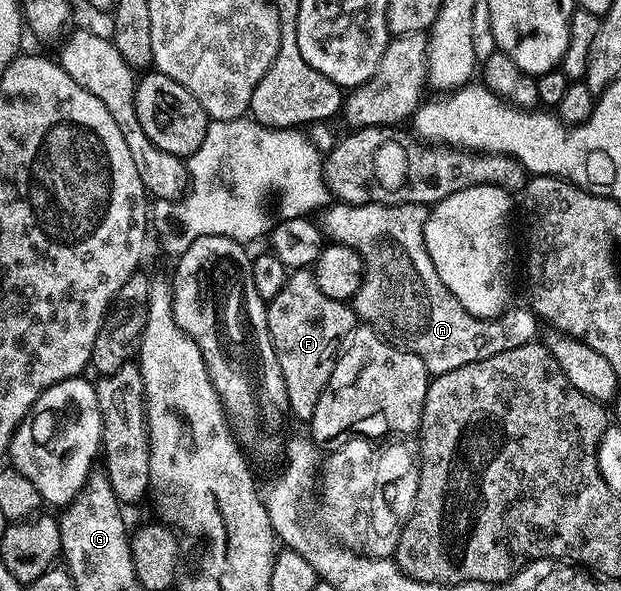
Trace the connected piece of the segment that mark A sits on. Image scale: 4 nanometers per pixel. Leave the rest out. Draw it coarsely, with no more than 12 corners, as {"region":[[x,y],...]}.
{"region":[[426,206],[322,212],[363,262],[356,316],[431,377],[532,342],[526,306],[478,319],[425,249]]}

